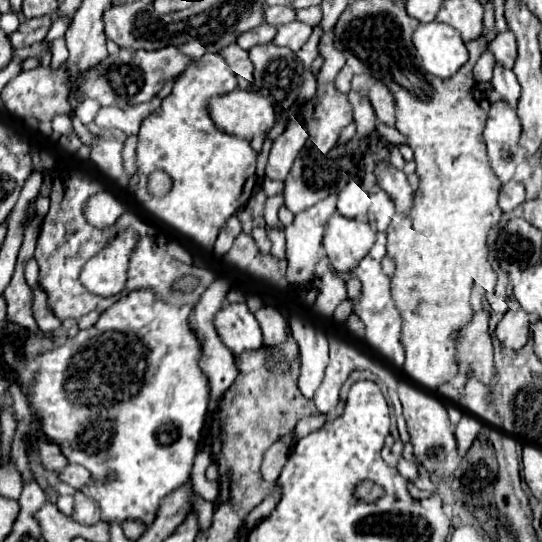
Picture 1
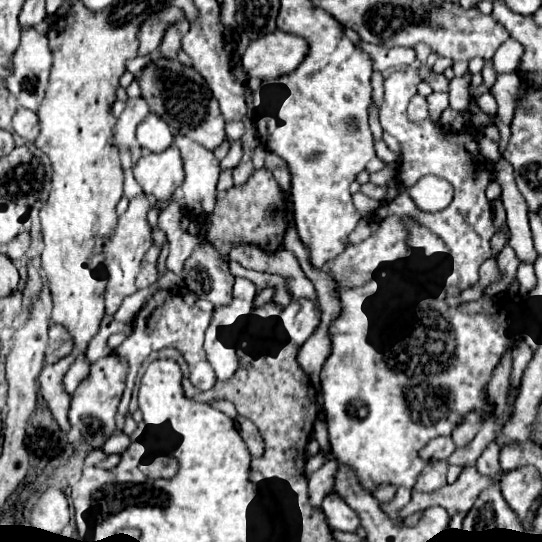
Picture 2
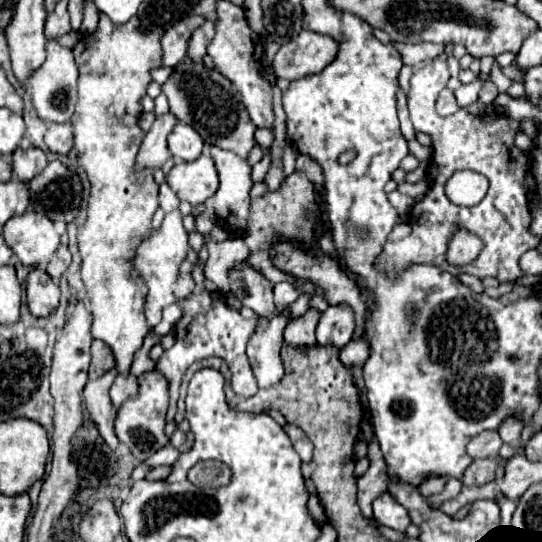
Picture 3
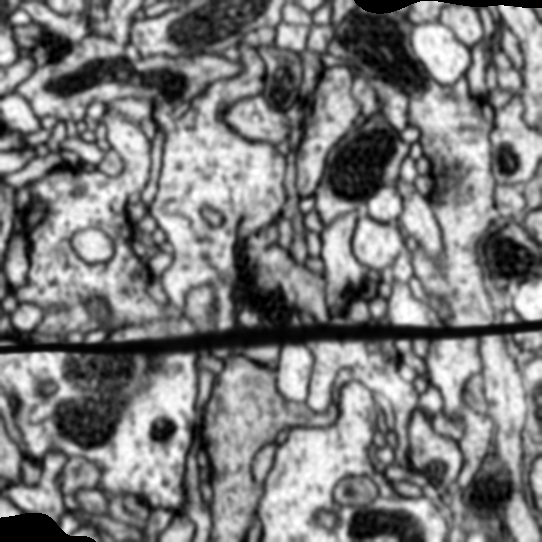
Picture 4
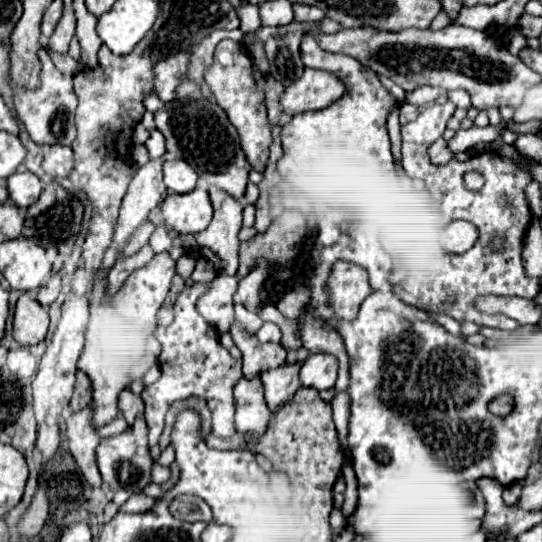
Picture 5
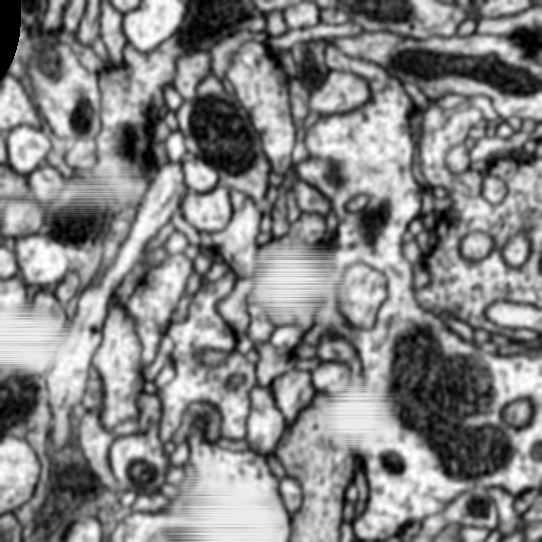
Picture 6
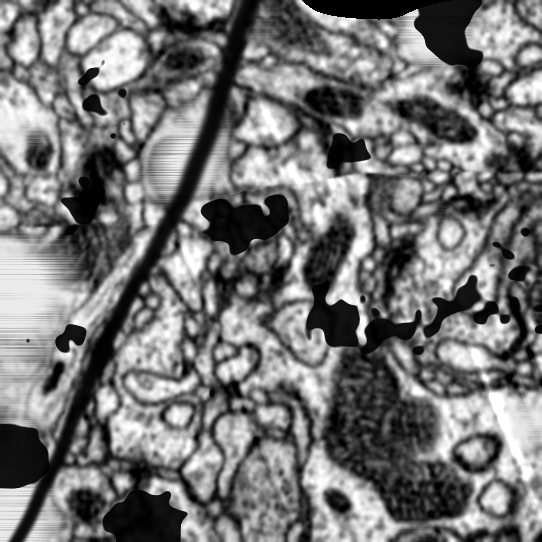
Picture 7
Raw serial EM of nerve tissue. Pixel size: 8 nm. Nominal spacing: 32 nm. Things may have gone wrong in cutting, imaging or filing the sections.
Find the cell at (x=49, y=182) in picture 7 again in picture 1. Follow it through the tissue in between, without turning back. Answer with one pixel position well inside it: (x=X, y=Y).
(x=512, y=194)

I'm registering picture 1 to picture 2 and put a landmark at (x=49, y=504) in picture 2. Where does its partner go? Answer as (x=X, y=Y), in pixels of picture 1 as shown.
(x=471, y=539)

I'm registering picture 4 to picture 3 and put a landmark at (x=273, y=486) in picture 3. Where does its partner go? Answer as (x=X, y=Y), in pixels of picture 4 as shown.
(x=293, y=505)

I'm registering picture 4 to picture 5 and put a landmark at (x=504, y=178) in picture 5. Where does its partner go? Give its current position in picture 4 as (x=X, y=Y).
(x=48, y=188)

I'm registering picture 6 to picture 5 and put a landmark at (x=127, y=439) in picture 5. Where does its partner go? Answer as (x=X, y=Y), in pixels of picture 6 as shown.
(x=140, y=436)

